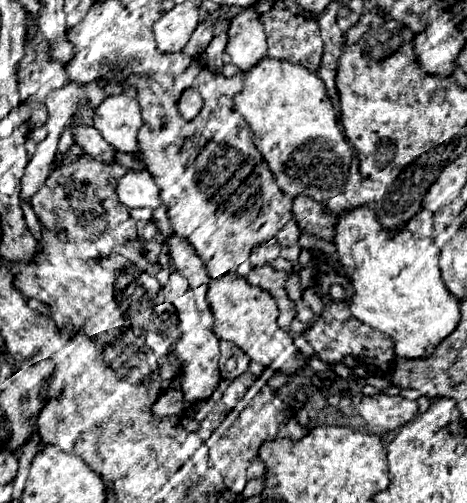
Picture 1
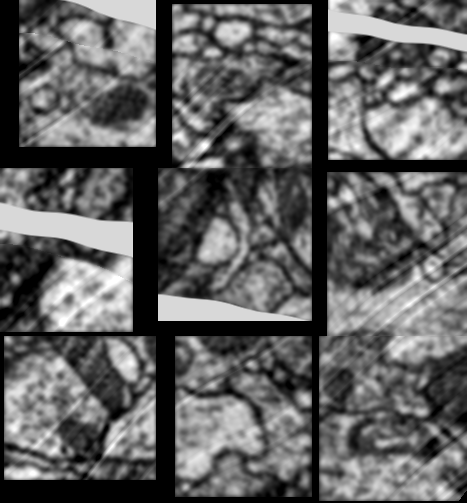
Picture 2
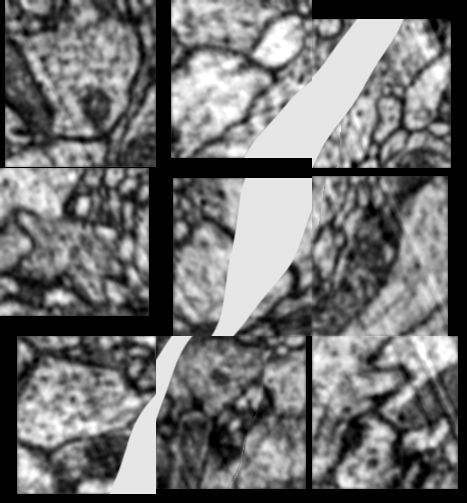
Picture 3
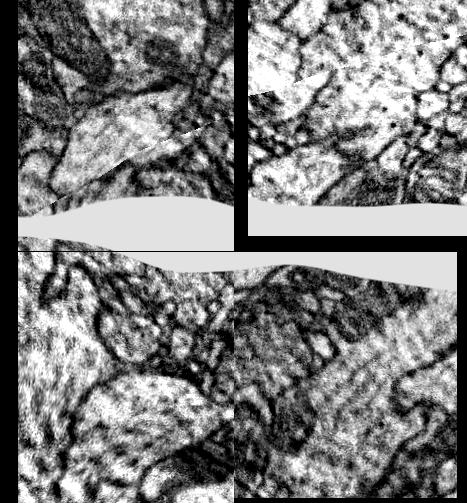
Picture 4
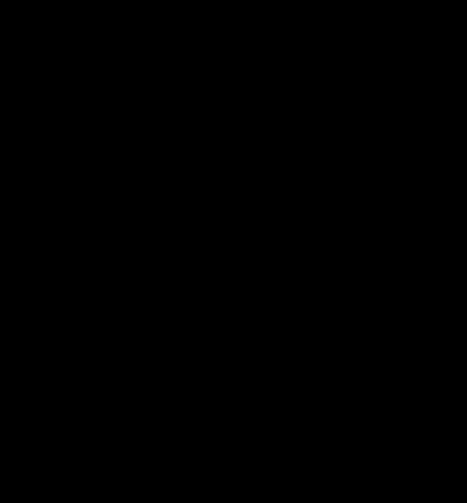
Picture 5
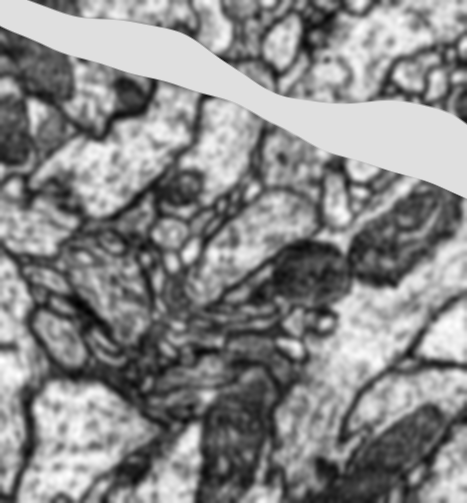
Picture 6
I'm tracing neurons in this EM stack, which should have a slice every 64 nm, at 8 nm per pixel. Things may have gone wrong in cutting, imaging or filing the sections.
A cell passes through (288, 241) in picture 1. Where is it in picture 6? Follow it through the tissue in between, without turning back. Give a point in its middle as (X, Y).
(170, 233)

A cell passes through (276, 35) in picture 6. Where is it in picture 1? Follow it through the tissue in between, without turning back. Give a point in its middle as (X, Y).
(246, 38)

